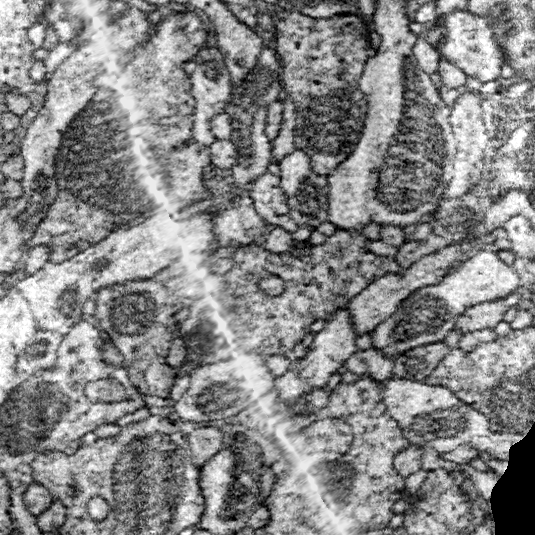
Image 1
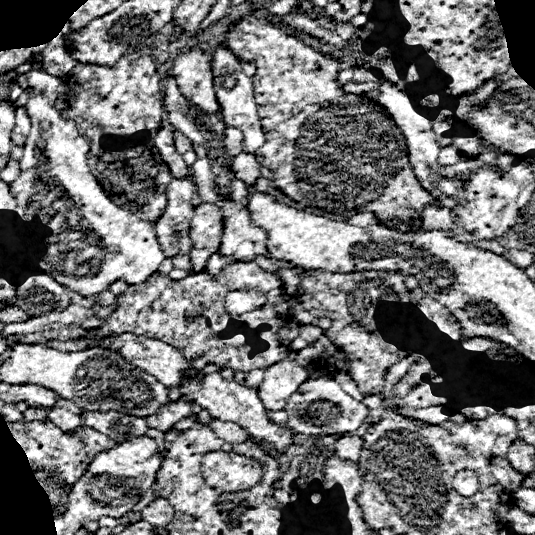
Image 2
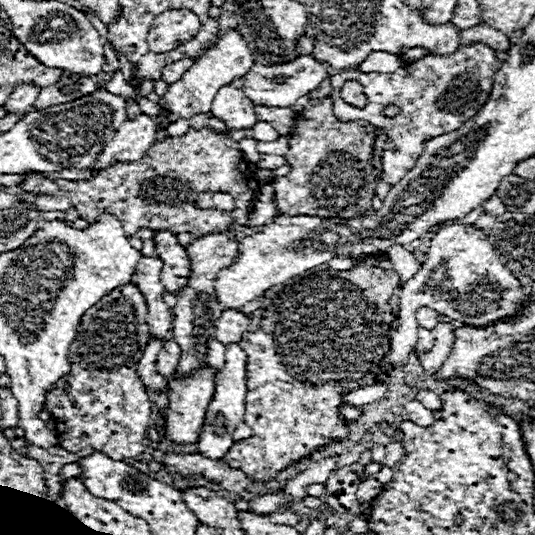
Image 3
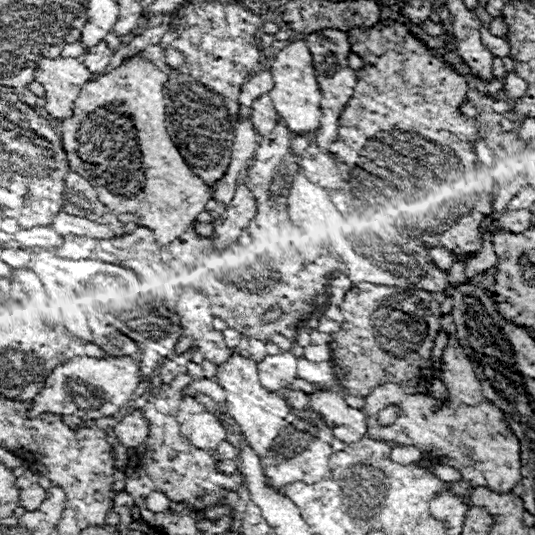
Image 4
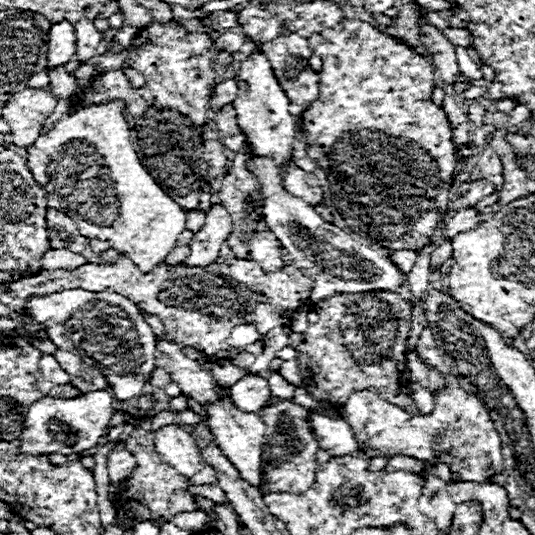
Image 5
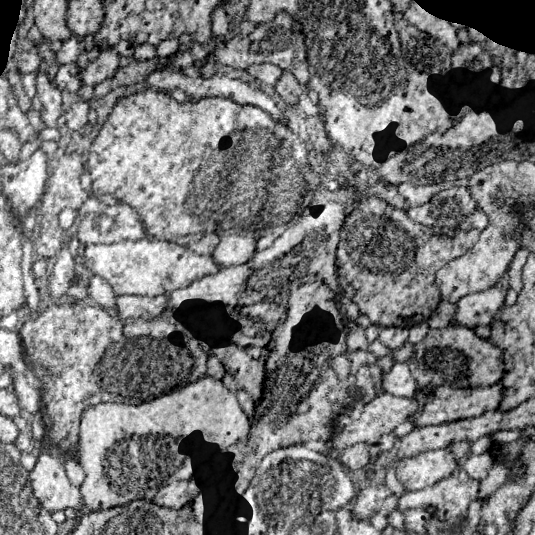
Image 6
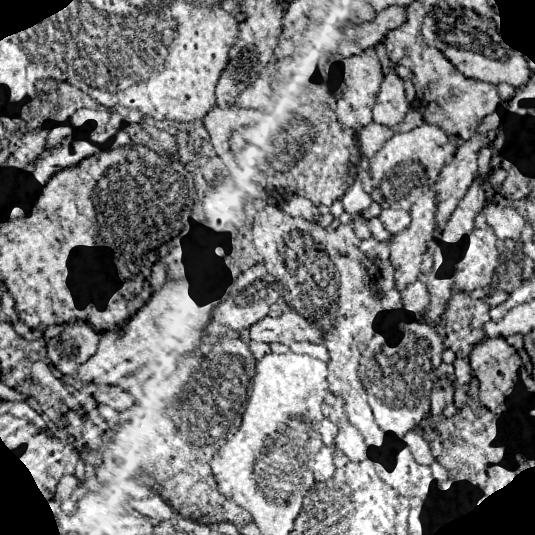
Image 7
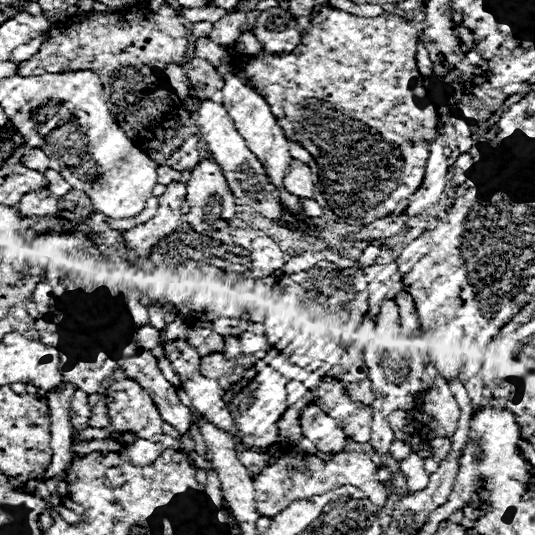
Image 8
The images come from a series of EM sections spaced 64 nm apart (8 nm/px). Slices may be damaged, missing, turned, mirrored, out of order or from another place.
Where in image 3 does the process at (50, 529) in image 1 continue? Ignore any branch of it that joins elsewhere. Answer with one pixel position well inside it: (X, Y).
(442, 10)

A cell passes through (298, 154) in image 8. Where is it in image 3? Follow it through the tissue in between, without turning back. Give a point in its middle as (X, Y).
(226, 410)

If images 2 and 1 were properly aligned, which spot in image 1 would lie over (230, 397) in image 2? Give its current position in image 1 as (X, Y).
(305, 371)

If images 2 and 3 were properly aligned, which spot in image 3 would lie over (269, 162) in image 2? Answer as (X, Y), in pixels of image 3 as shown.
(250, 334)

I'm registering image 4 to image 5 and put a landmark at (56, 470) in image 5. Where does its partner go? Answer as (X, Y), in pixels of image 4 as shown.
(74, 430)

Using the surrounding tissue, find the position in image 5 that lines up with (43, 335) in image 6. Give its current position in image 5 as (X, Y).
(164, 47)

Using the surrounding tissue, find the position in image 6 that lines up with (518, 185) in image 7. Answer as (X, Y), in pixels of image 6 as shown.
(511, 451)

